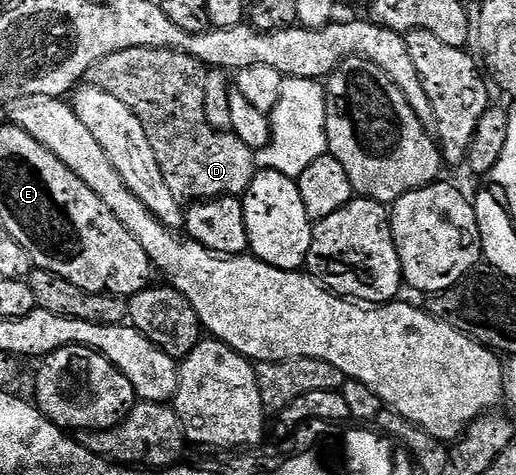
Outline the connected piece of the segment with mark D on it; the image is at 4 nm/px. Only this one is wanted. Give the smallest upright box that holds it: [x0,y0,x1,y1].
[107,49,256,203]

